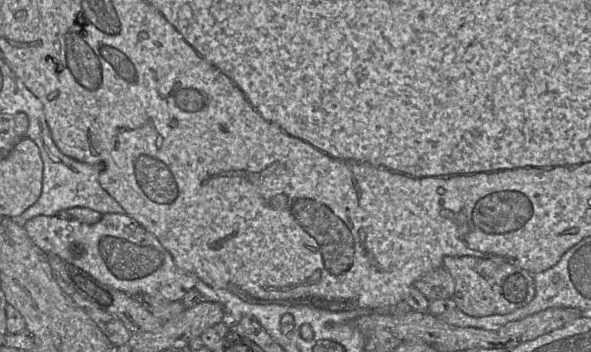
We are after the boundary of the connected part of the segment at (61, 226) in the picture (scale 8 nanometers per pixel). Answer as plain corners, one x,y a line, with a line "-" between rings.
125,213
104,214
100,221
95,224
68,220
58,216
39,215
28,220
23,228
35,245
43,252
59,256
66,262
86,271
101,283
130,296
147,294
169,301
182,302
184,295
193,289
199,281
196,274
178,267
172,255
161,245
159,240

